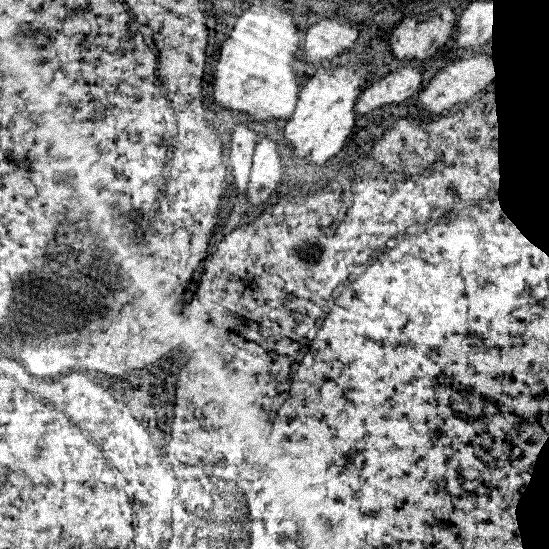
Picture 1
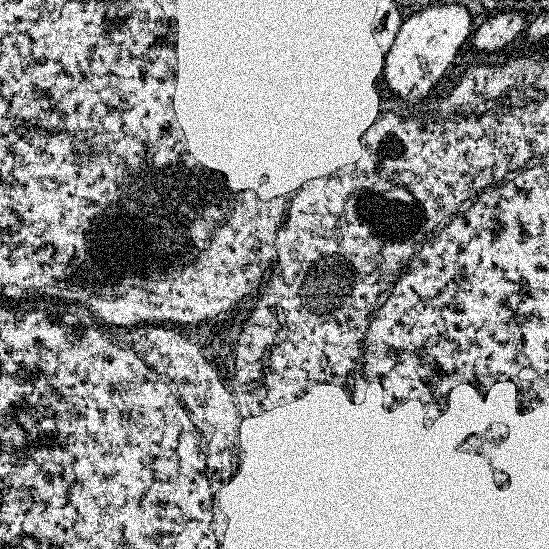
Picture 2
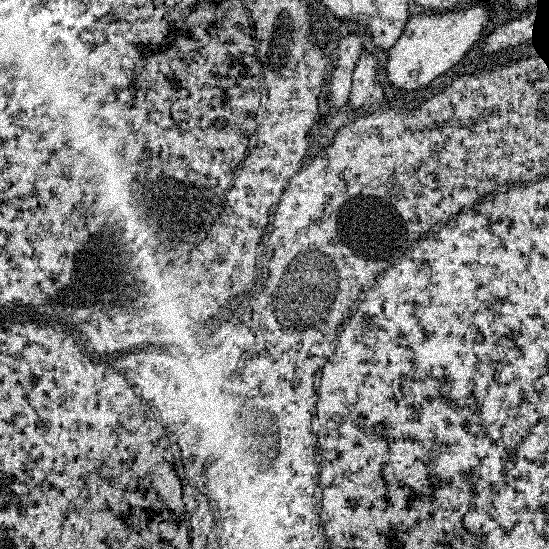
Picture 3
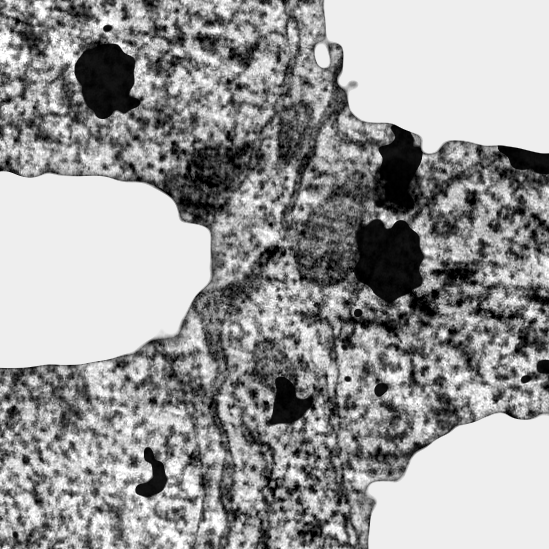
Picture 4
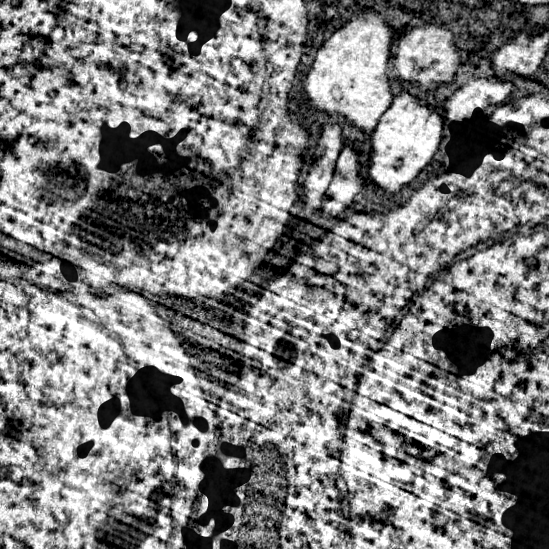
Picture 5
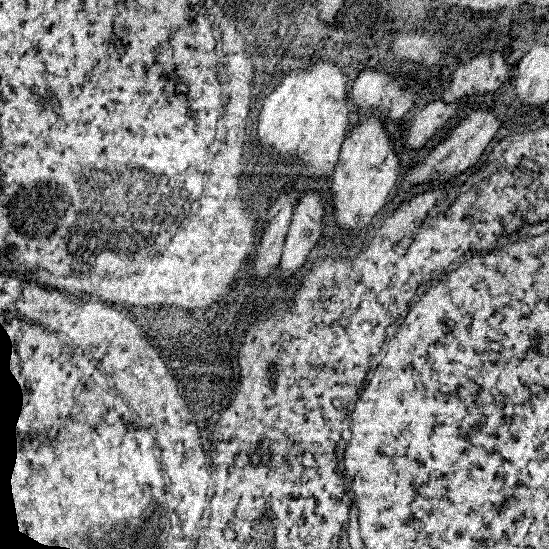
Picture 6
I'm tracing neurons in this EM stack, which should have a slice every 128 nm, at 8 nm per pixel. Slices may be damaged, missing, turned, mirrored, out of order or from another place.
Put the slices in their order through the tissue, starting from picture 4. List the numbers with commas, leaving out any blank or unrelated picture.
4, 3, 2, 1, 5, 6

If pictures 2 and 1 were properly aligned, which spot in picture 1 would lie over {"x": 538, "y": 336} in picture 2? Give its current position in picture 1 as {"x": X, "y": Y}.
{"x": 455, "y": 373}

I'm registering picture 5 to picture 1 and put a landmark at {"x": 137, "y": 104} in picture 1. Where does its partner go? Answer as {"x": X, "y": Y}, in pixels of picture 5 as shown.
{"x": 246, "y": 63}

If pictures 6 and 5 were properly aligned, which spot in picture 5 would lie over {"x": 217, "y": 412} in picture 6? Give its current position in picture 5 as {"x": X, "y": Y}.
{"x": 225, "y": 396}

